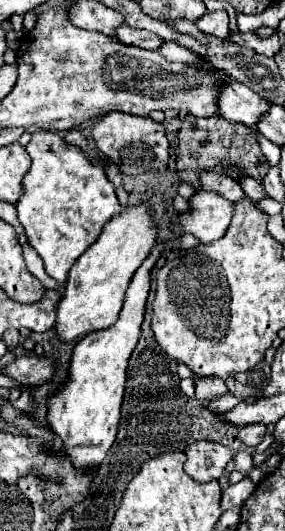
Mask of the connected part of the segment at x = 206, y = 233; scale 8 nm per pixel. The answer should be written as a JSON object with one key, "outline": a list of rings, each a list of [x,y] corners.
{"outline":[[[198,191],[190,199],[190,213],[180,215],[180,225],[202,243],[212,243],[228,231],[234,203],[214,191]]]}

